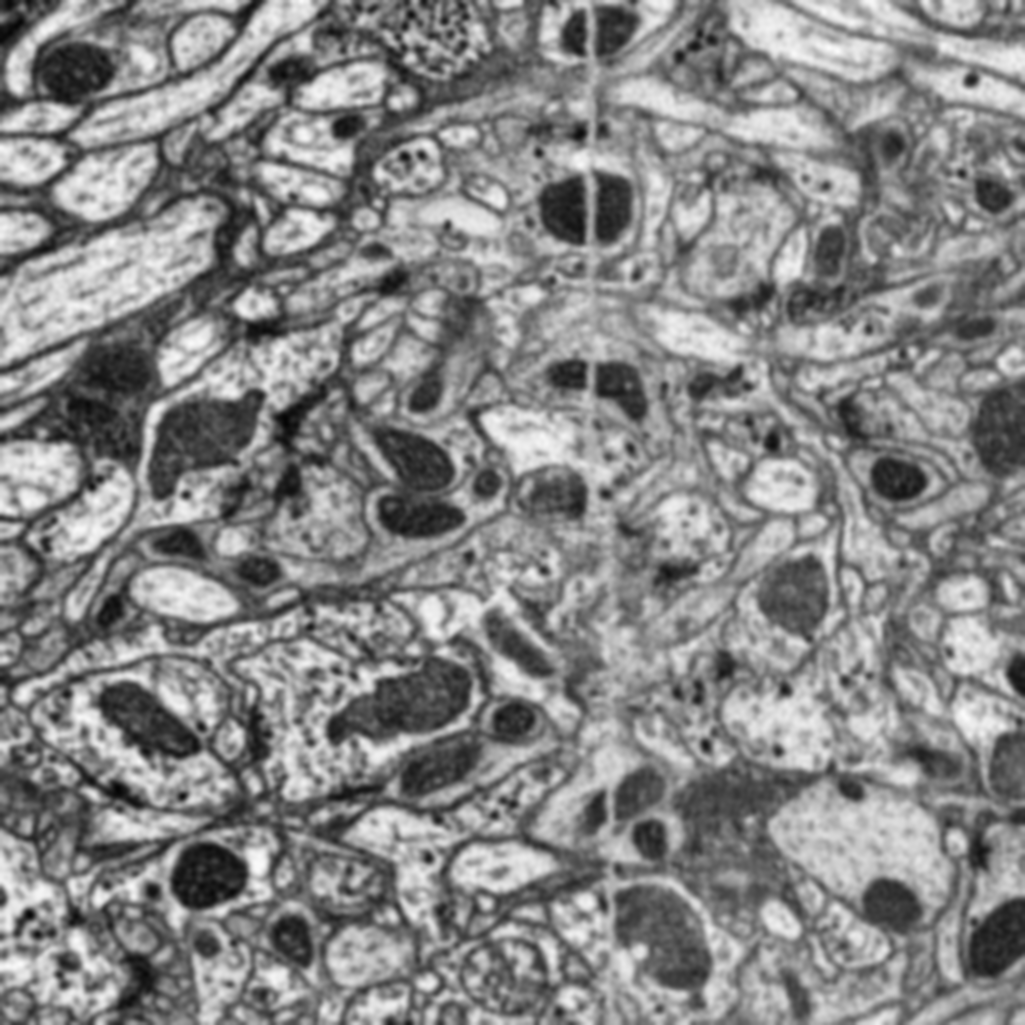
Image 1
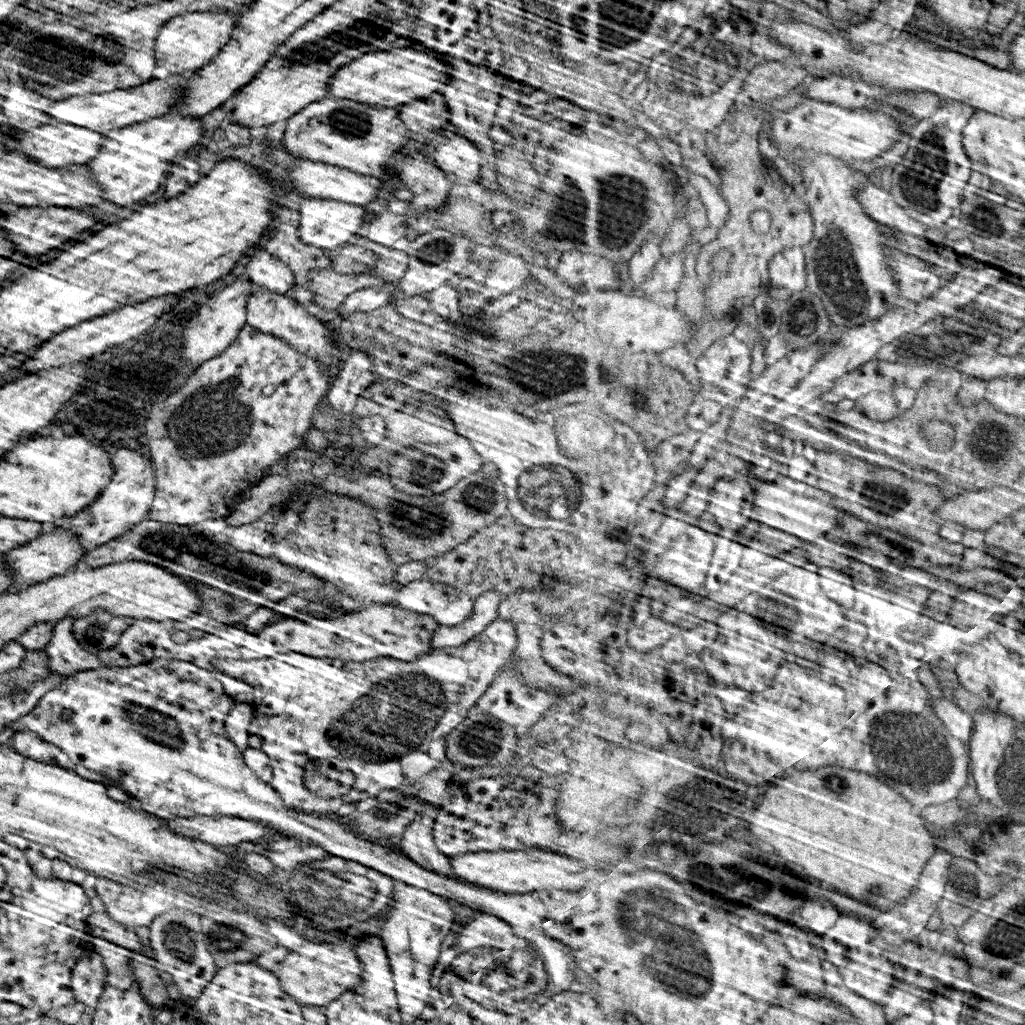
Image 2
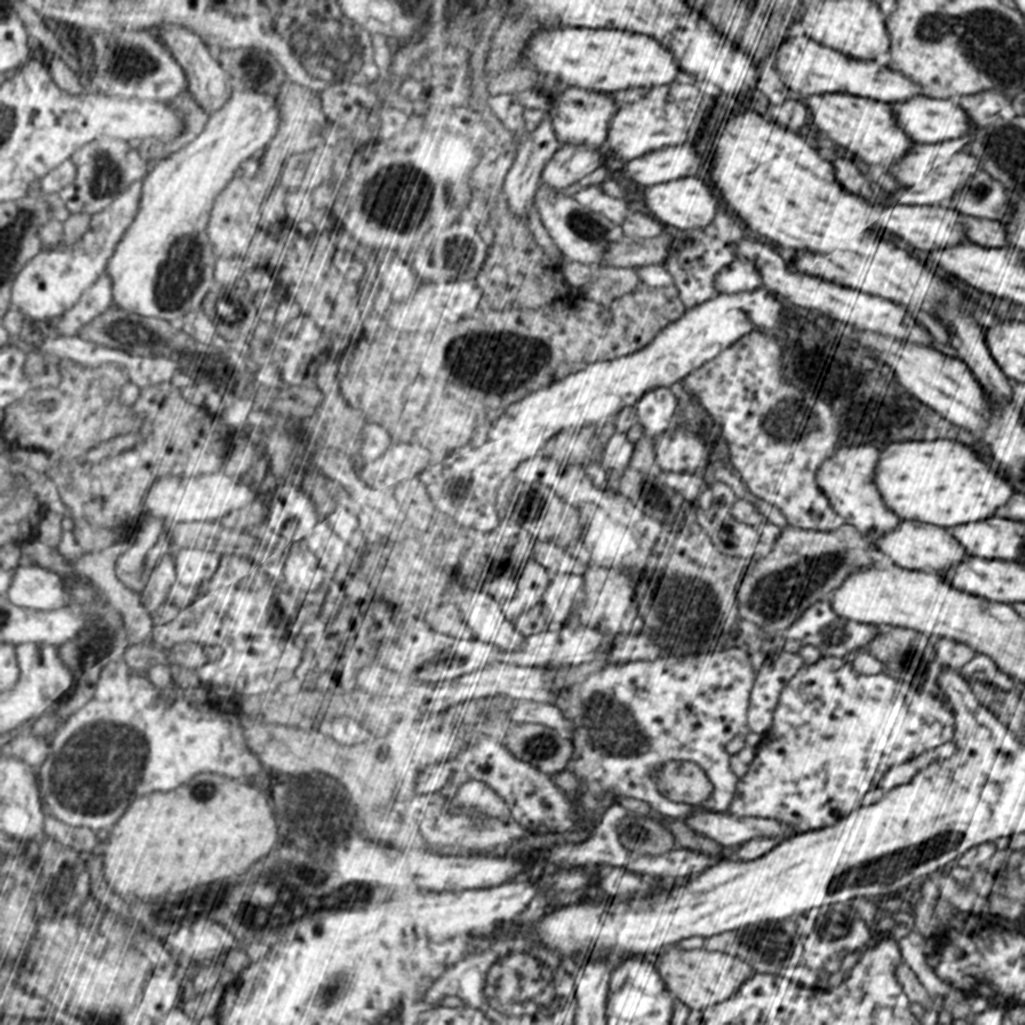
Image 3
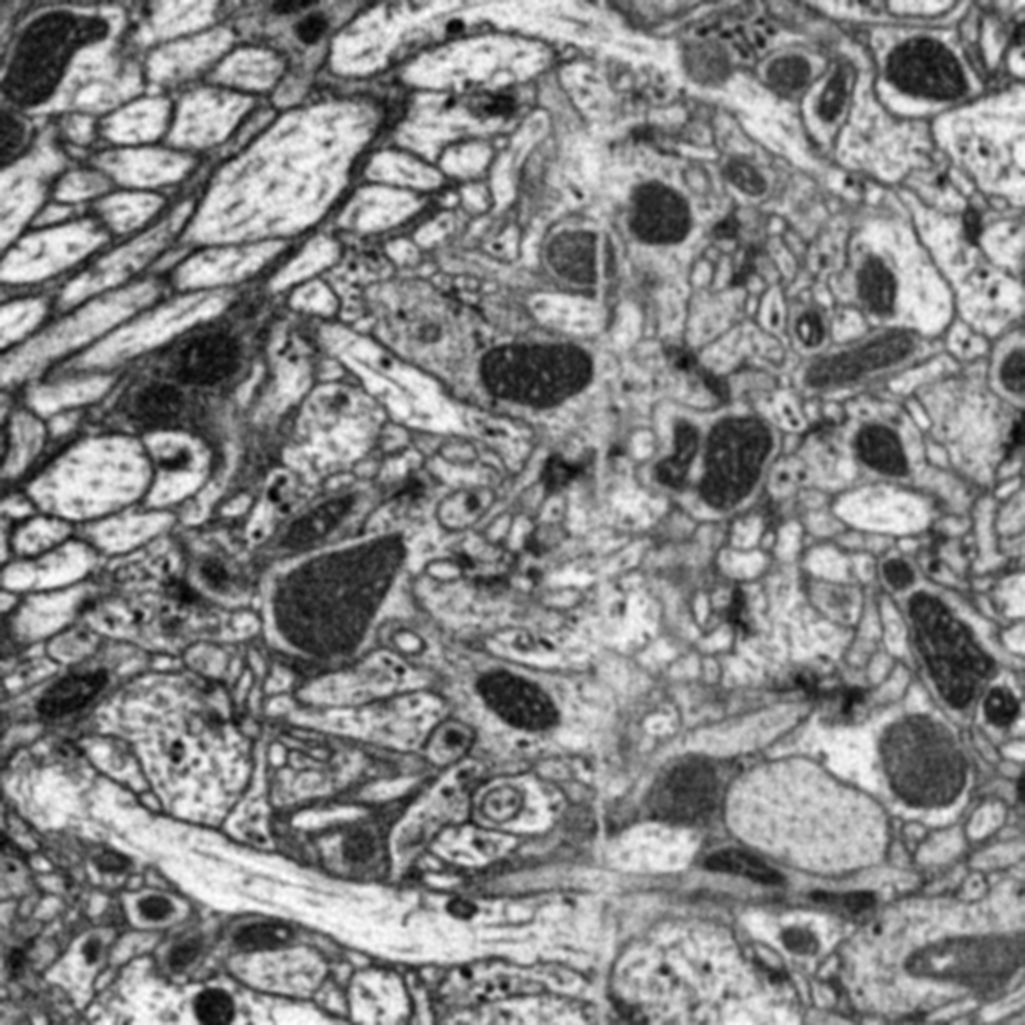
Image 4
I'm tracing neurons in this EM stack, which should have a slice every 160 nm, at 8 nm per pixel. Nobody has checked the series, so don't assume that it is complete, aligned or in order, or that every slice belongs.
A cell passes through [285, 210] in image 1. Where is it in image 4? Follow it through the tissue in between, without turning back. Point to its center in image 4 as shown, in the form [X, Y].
[370, 209]

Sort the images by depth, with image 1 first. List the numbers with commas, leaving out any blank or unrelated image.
1, 2, 3, 4

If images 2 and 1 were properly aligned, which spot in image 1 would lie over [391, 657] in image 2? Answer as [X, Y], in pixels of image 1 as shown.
[390, 658]

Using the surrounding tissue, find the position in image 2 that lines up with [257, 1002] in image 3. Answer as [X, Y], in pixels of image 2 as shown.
[762, 986]

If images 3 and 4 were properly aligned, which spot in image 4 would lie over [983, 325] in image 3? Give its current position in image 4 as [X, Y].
[27, 316]

